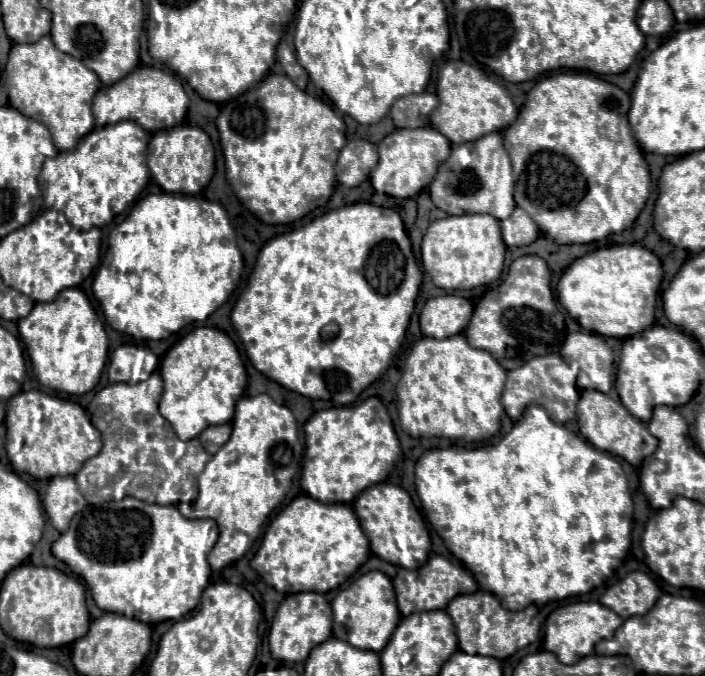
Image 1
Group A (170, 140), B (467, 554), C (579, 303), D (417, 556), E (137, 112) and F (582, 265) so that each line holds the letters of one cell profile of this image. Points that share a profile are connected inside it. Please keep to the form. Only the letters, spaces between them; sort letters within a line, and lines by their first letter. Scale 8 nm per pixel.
A
B
C F
D
E

